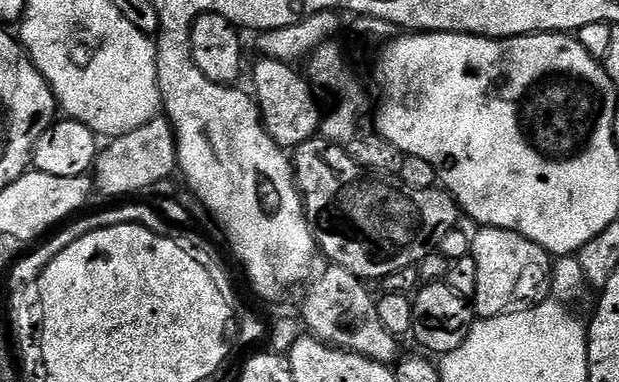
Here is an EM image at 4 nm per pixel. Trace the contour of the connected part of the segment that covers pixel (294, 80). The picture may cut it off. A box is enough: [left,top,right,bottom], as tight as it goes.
[252,59,323,151]

